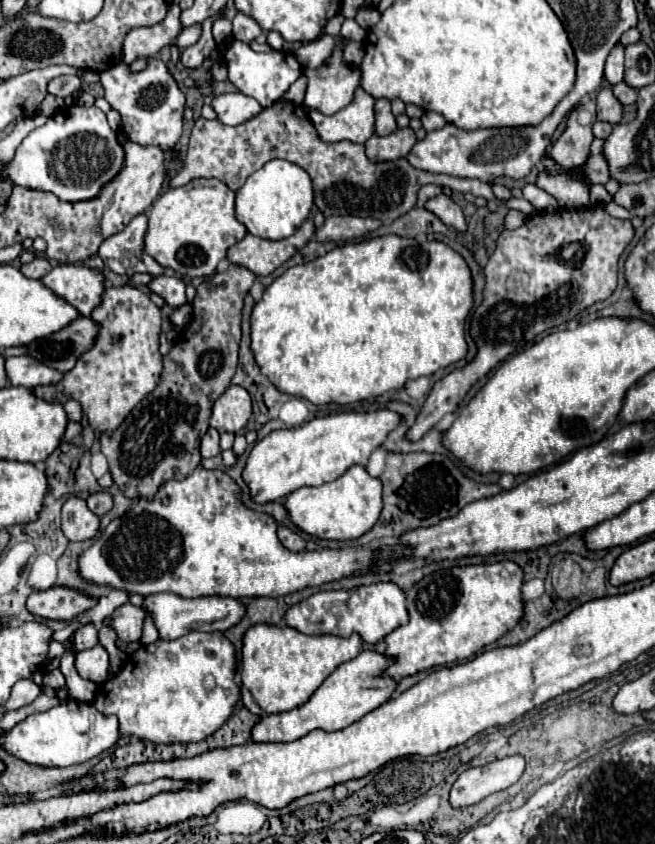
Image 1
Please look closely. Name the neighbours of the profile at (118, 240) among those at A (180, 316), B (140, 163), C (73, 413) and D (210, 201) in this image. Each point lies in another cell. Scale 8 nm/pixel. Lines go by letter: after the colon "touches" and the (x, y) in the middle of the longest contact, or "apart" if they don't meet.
A: apart
B: touches (124, 226)
C: apart
D: touches (144, 244)

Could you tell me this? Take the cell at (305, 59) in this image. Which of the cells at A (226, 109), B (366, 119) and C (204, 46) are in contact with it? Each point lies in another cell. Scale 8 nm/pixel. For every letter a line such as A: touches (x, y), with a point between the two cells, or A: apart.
A: apart
B: apart
C: apart

